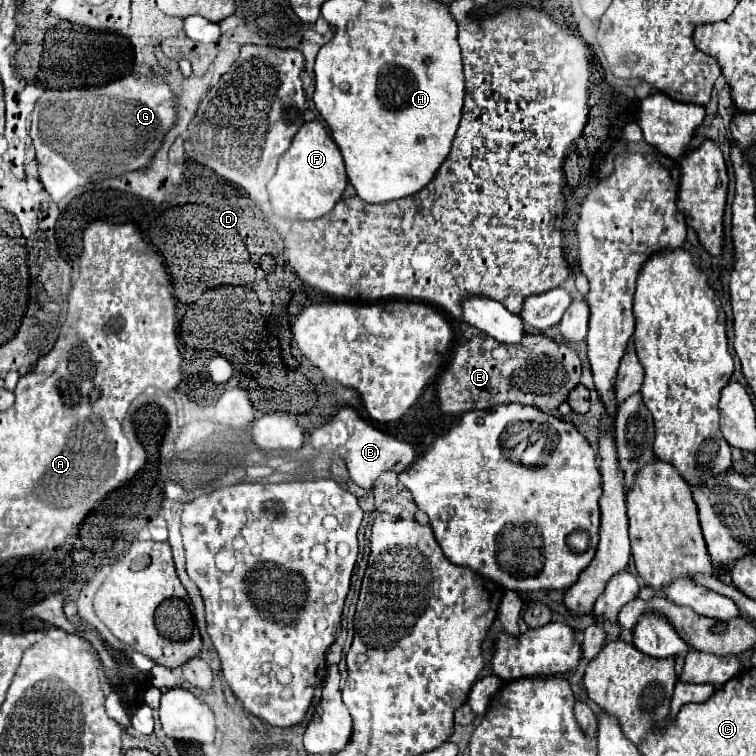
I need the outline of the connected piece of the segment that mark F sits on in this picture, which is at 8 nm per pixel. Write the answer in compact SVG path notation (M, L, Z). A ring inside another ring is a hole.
M306 122L292 140L292 146L282 154L276 174L268 180L266 190L270 198L270 210L276 218L276 228L286 240L294 222L310 222L328 214L342 198L348 184L343 157L322 122Z

